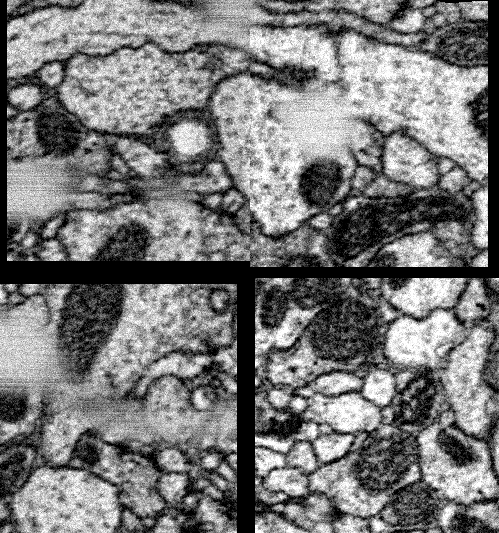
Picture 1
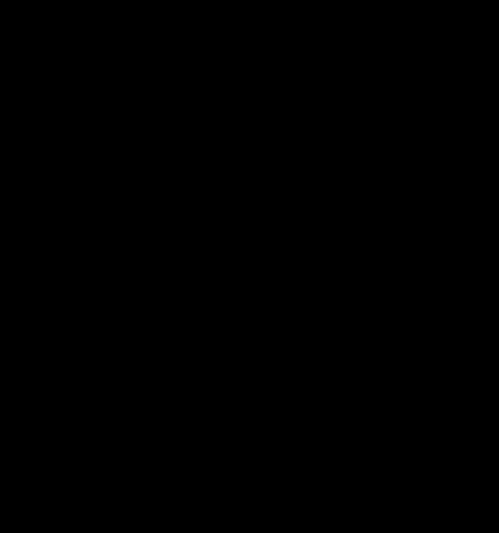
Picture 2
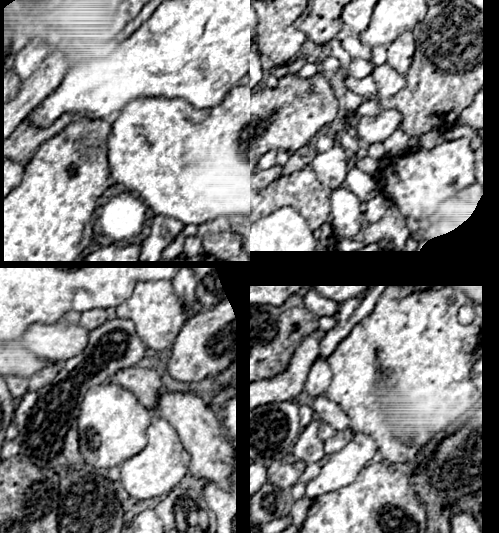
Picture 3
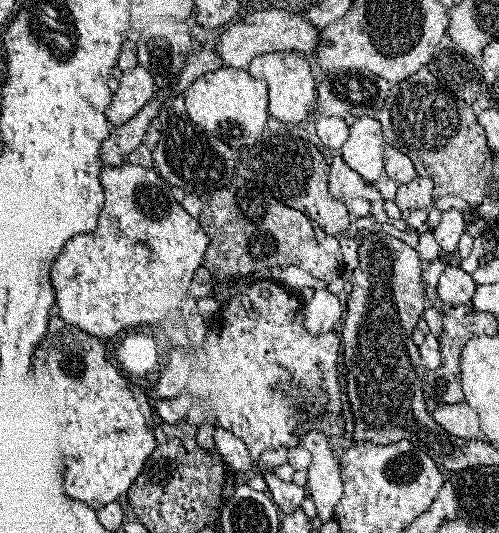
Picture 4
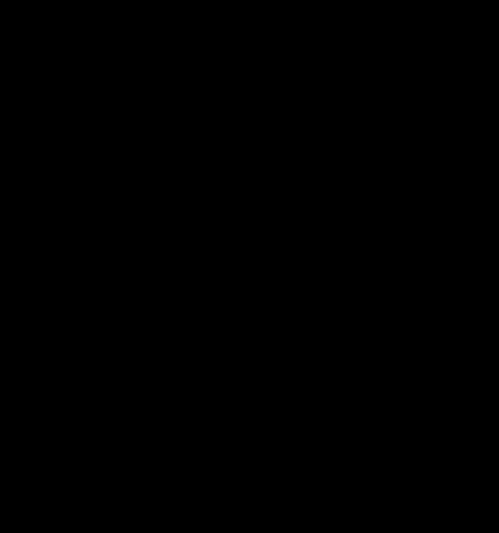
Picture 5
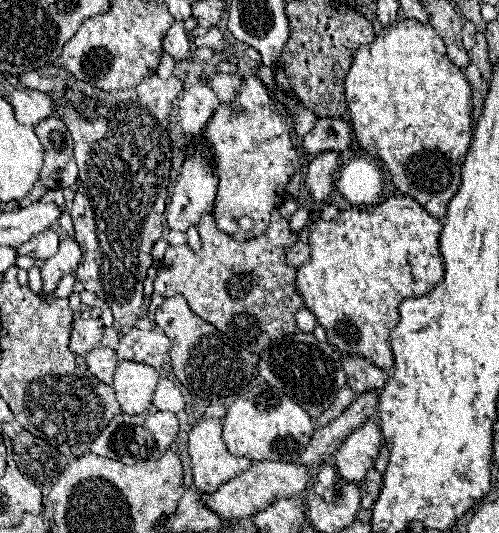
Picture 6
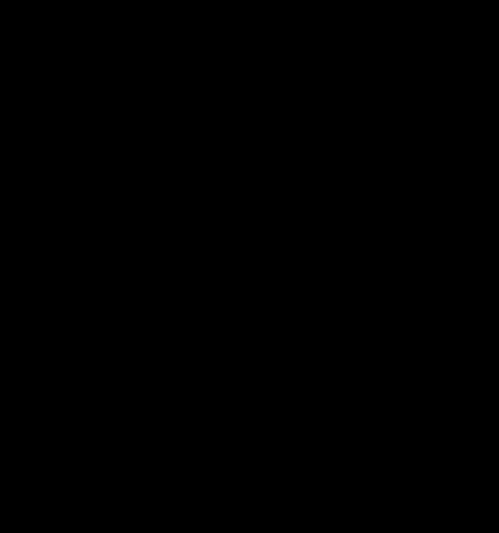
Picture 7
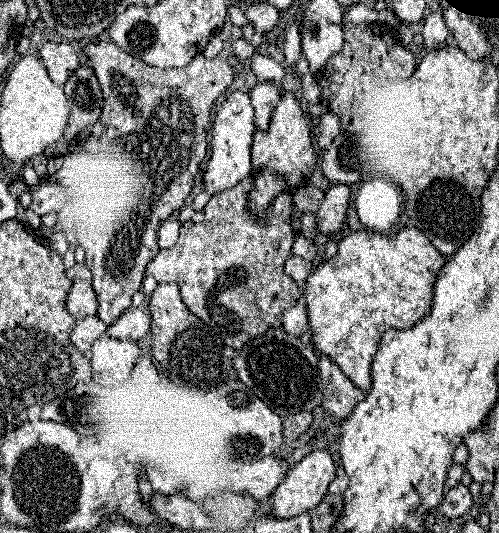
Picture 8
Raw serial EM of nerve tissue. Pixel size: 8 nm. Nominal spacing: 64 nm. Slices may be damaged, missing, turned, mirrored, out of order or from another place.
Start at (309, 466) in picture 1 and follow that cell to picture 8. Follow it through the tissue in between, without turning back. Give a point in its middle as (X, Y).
(83, 303)

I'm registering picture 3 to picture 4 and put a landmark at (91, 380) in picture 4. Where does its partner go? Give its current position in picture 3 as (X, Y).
(71, 191)

